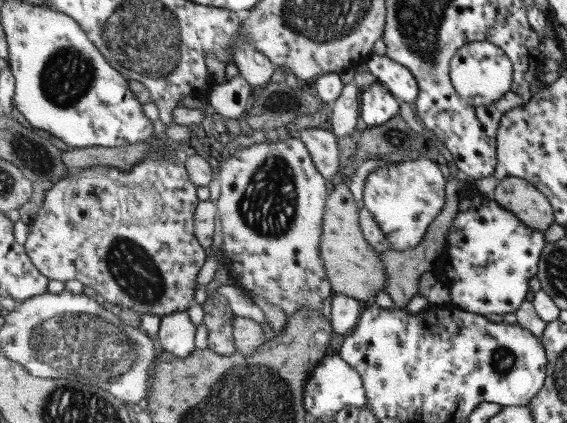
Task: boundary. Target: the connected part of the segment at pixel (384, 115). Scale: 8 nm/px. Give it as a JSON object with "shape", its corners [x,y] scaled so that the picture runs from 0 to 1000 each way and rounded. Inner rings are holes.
{"shape":[[[665,191],[640,210],[637,222],[637,279],[653,303],[683,300],[705,265],[705,246],[695,220]]]}

